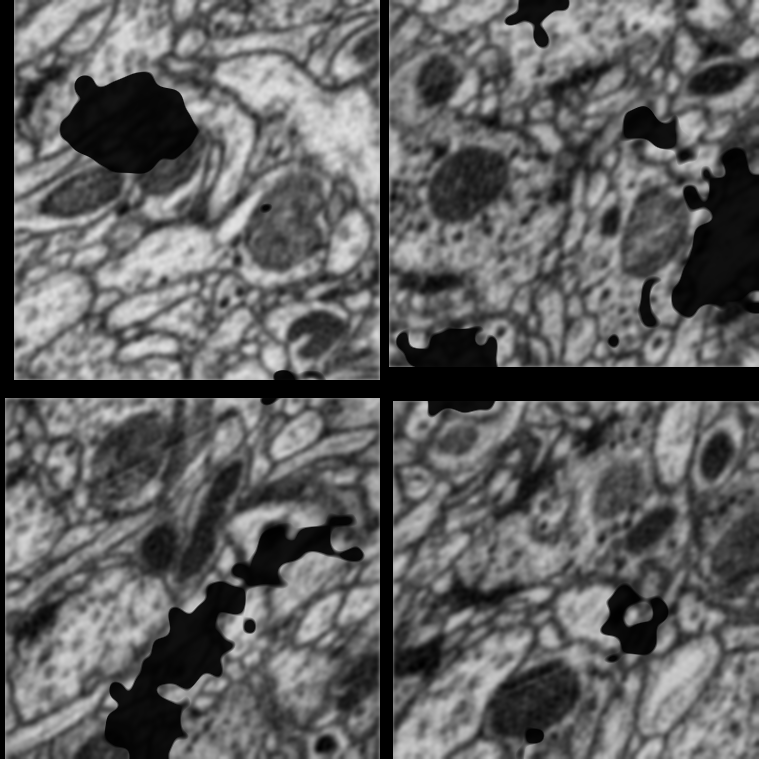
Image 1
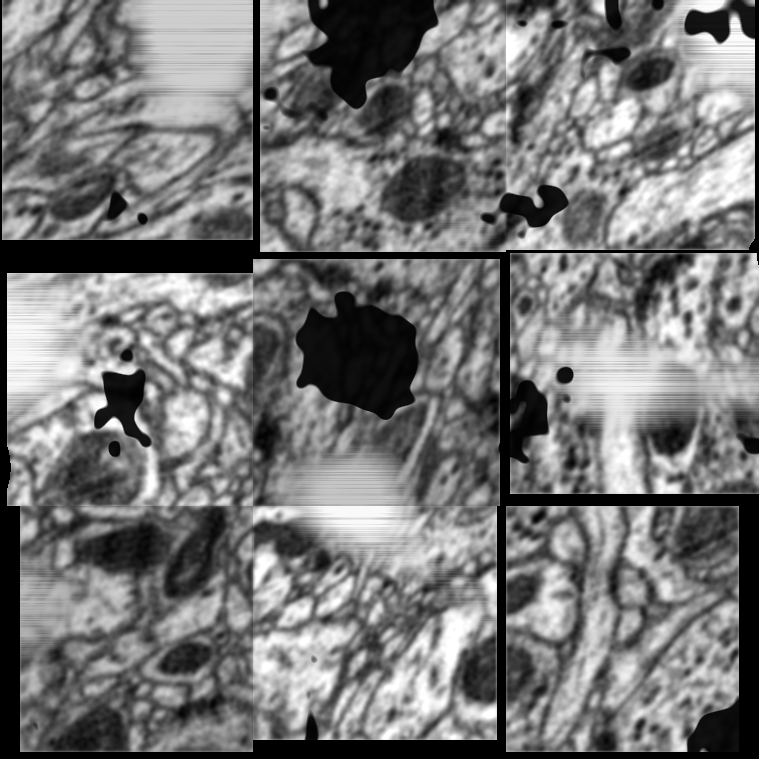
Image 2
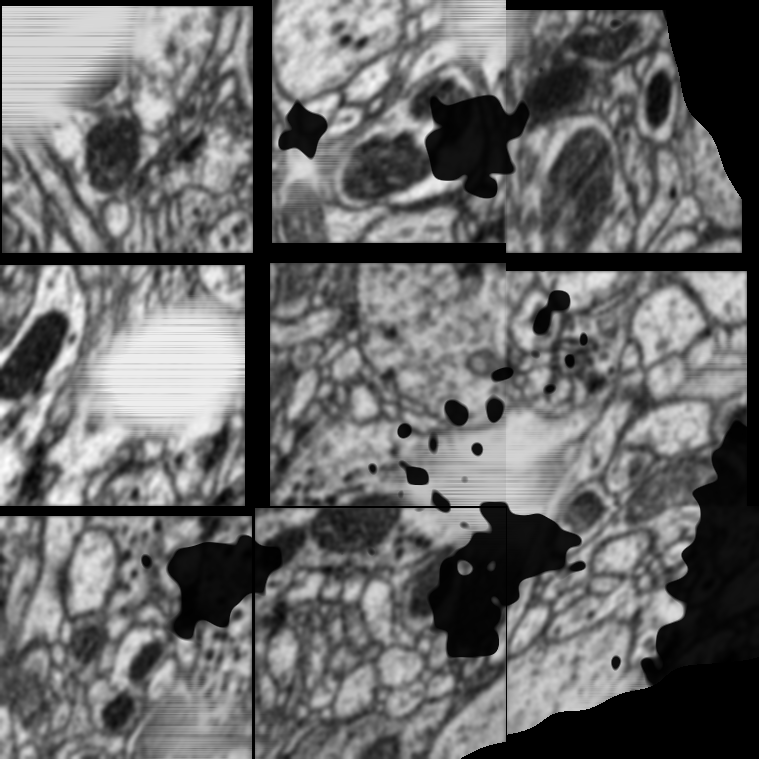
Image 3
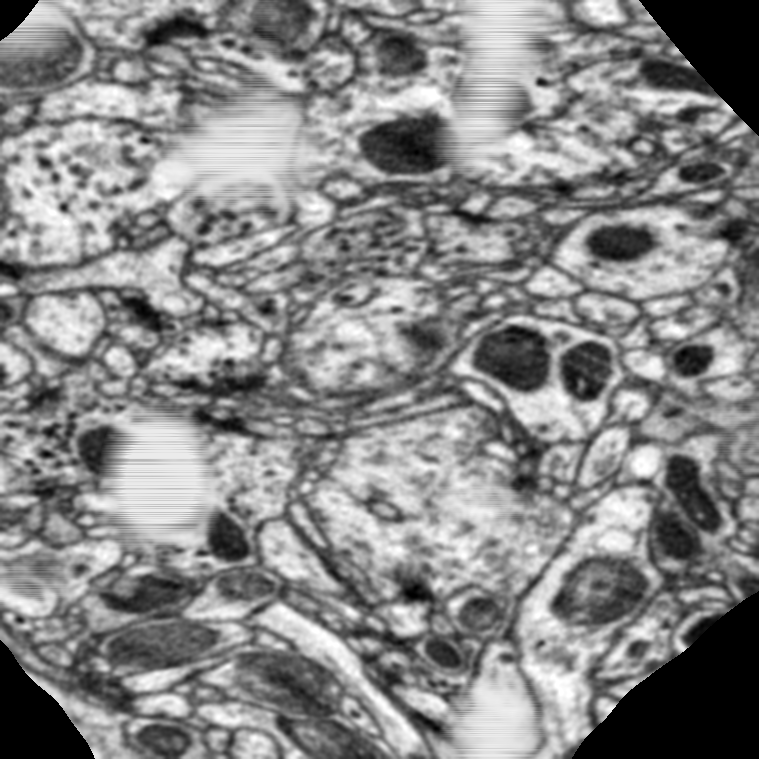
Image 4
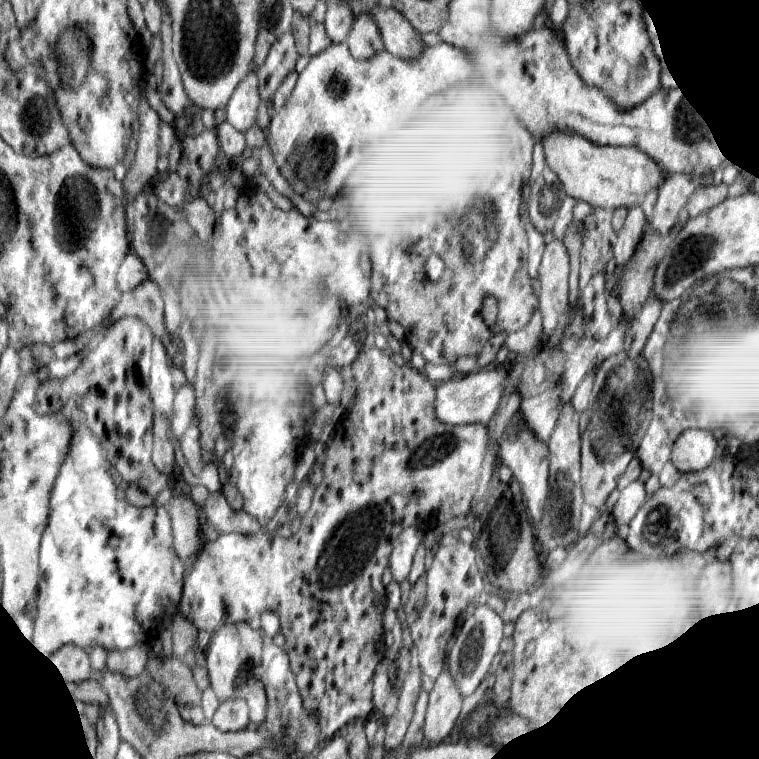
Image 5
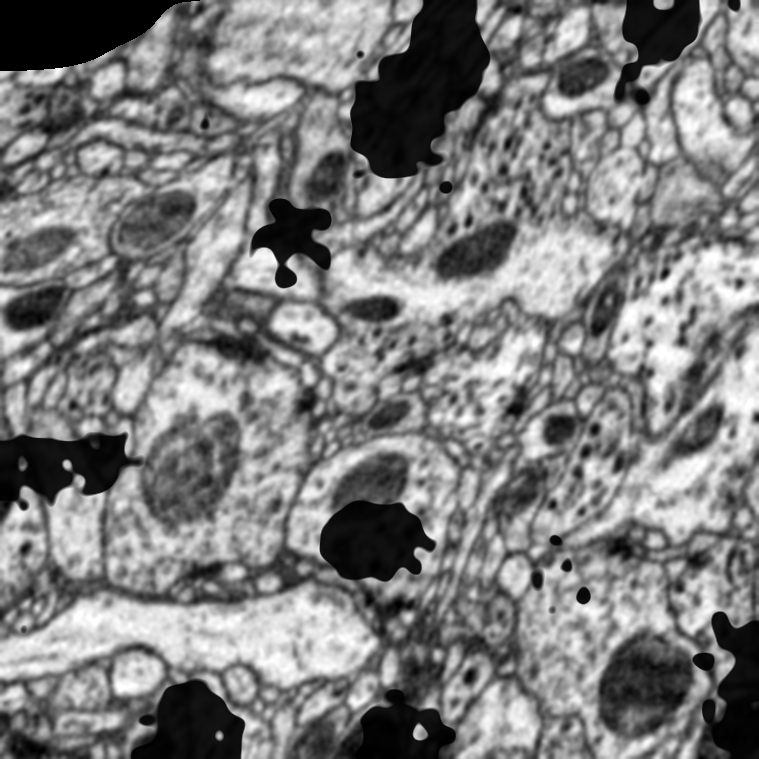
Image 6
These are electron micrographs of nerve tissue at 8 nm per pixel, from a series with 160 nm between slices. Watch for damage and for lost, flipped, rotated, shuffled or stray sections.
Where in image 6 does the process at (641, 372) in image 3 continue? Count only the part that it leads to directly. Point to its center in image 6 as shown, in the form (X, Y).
(307, 328)

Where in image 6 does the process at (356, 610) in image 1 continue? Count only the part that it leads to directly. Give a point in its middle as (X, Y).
(363, 690)

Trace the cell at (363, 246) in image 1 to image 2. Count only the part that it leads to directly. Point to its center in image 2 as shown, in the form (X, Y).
(301, 209)

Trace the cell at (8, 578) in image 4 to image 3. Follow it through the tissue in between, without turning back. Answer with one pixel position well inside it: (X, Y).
(395, 666)

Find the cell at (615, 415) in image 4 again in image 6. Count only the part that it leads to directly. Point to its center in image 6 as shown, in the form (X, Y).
(242, 682)

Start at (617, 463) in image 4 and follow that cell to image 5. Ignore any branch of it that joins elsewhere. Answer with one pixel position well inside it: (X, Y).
(401, 39)

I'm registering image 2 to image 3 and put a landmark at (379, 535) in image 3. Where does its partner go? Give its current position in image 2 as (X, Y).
(409, 165)

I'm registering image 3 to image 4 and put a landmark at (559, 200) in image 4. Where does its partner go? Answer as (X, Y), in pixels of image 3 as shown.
(208, 76)

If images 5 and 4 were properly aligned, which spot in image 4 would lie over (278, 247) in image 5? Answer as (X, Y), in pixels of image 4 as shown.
(397, 333)

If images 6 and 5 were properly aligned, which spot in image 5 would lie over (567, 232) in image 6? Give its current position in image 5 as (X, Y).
(257, 604)

